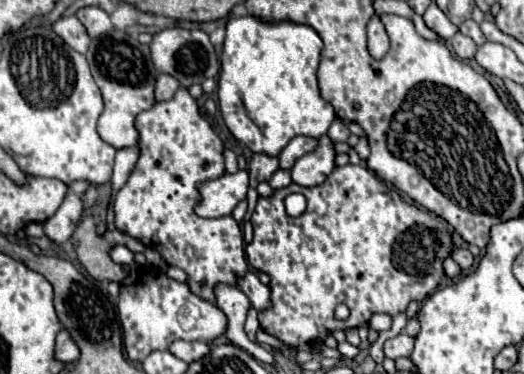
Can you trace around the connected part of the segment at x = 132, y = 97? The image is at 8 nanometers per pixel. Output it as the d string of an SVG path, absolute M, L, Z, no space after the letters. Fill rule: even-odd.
M112 29L92 39L86 51L86 61L104 99L104 111L98 119L98 135L116 149L134 147L138 139L134 119L140 111L146 111L154 105L154 83L158 71L152 67L148 45L140 45L126 33Z

